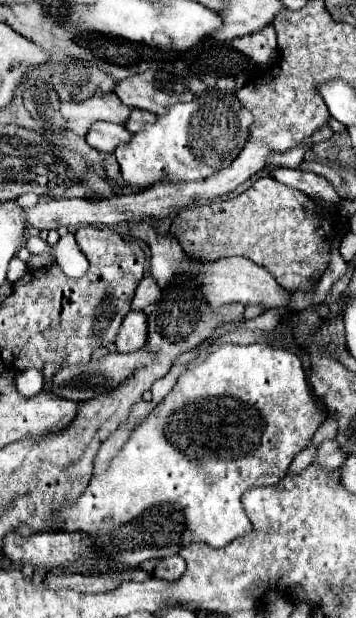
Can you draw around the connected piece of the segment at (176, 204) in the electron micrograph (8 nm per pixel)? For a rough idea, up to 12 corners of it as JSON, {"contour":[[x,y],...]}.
{"contour":[[249,140],[235,162],[193,182],[157,182],[109,202],[43,198],[25,228],[165,218],[233,192],[275,154]]}

